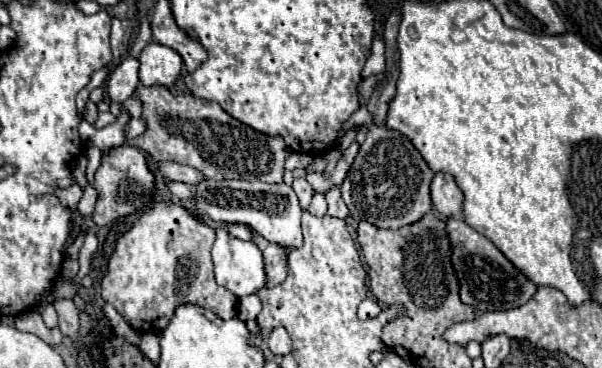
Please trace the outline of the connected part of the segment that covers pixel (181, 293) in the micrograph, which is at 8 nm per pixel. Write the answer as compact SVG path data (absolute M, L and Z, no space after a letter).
M161 199L141 213L141 217L125 231L115 245L109 259L109 271L101 281L103 299L111 303L125 321L145 333L161 333L175 307L183 303L195 303L211 309L221 319L237 315L237 297L225 287L215 283L211 247L215 243L215 231L195 219L179 203Z

